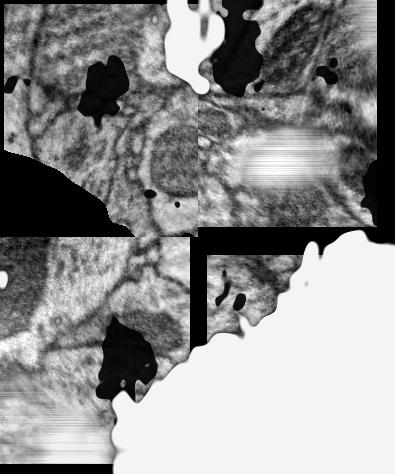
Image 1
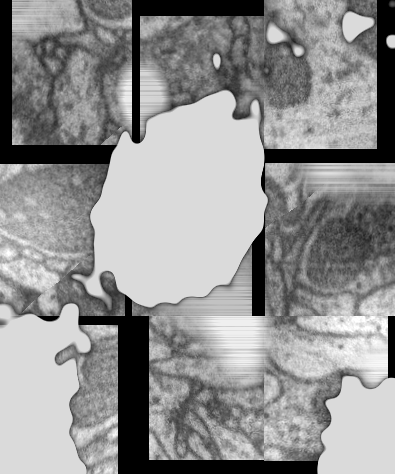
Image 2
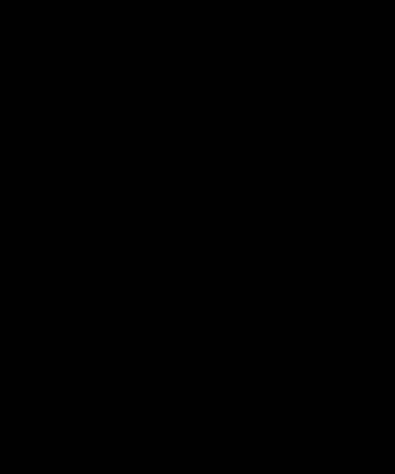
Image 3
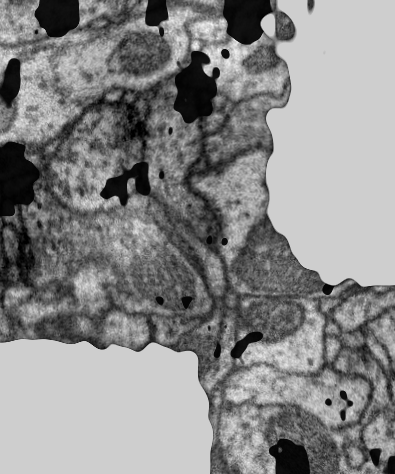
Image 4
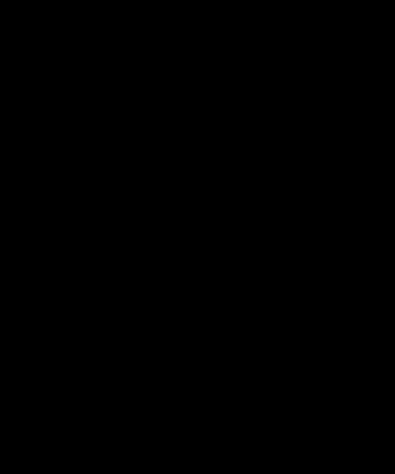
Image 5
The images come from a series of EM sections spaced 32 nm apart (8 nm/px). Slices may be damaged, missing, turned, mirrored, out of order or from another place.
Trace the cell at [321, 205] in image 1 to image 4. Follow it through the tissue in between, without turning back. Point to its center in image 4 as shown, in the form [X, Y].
[161, 279]

